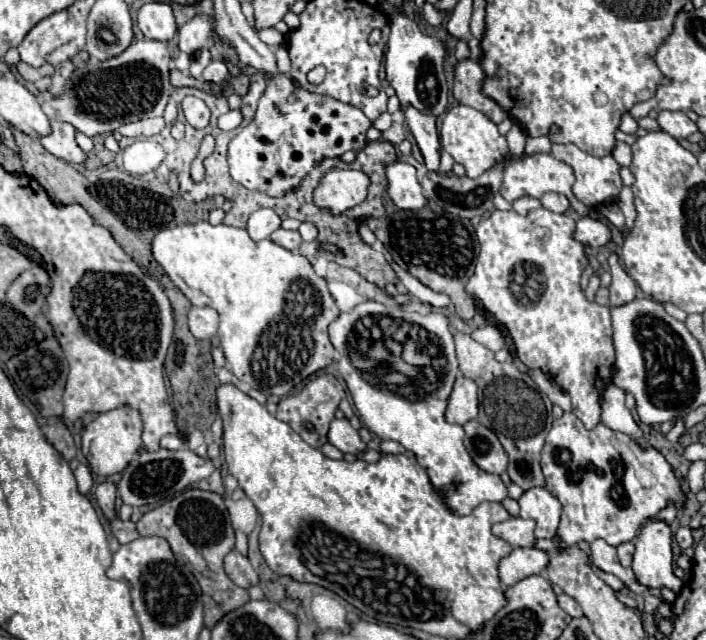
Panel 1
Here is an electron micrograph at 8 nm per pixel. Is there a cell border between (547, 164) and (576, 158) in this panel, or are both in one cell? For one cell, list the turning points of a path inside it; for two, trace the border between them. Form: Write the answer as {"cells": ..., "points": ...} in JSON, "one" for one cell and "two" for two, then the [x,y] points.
{"cells":"two","points":[[551,152],[552,155],[556,156],[556,159],[564,161],[564,163],[572,167],[575,175],[572,187],[574,197],[591,210]]}

